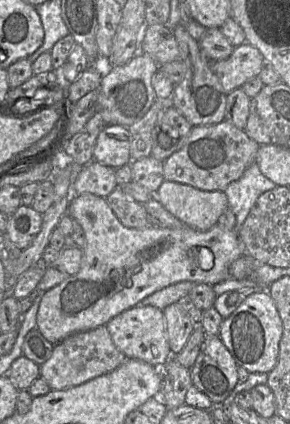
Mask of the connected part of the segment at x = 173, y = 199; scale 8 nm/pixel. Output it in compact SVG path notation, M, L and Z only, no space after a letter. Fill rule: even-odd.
M166 180L155 192L155 198L174 217L198 231L207 231L216 225L221 214L229 207L224 191L204 191L187 184Z

